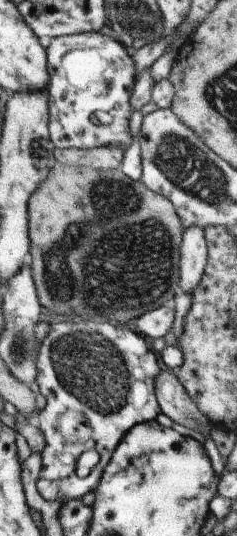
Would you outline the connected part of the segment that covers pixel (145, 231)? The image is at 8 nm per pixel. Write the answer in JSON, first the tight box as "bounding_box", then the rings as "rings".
{"bounding_box":[28,162,183,325],"rings":[[[56,162],[50,170],[48,177],[39,184],[38,189],[28,200],[29,238],[31,243],[30,262],[31,274],[35,283],[40,303],[54,313],[64,315],[80,315],[85,320],[93,321],[94,315],[106,315],[108,319],[120,321],[120,325],[127,325],[137,320],[142,314],[155,310],[160,306],[171,304],[180,287],[180,248],[183,240],[183,225],[179,220],[175,207],[167,197],[154,193],[140,180],[134,181],[122,172],[121,168],[115,170],[97,170],[89,167],[63,166]]]}

